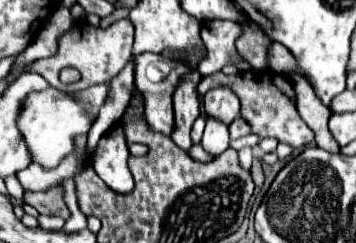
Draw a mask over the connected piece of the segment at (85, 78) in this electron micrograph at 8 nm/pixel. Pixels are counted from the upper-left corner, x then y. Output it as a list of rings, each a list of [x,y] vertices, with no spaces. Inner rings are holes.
[[[78,19],[74,23],[74,27],[70,31],[66,31],[60,39],[58,39],[58,51],[52,57],[46,59],[38,59],[32,61],[28,65],[24,65],[20,69],[20,73],[32,71],[32,73],[40,73],[52,87],[64,91],[64,93],[72,93],[72,91],[80,91],[86,89],[90,85],[98,85],[98,83],[110,83],[132,59],[132,41],[134,41],[134,25],[128,19],[116,21],[114,25],[110,25],[108,29],[100,29],[90,25],[86,19]],[[66,67],[74,67],[80,71],[80,81],[64,85],[60,81],[60,71]]]

